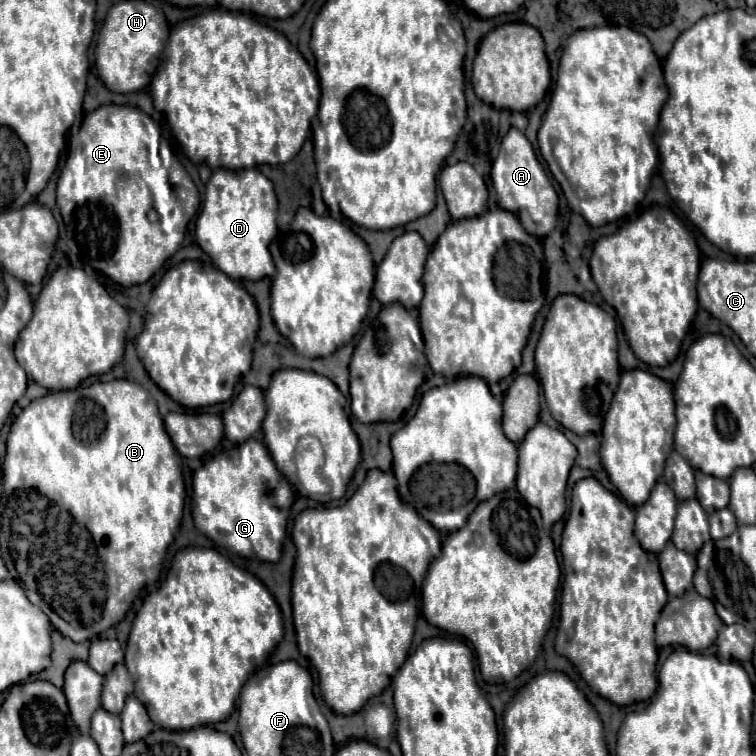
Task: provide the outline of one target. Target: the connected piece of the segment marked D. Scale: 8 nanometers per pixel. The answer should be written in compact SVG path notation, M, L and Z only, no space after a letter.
M218 169L206 183L204 207L196 219L196 243L210 255L214 265L232 279L272 277L274 265L268 245L276 237L276 193L258 169L232 173Z

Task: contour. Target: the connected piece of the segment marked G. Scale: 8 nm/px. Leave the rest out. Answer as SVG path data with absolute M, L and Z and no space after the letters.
M248 439L234 449L214 455L194 473L192 489L192 517L200 533L240 557L256 557L260 561L280 559L294 489L278 473L264 443Z

